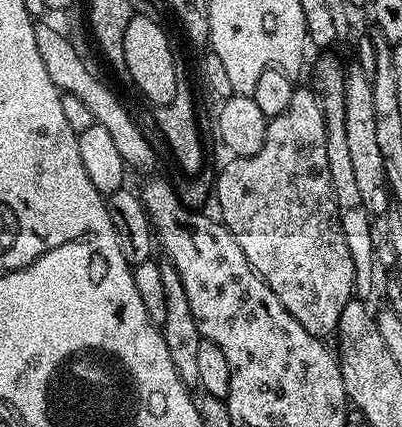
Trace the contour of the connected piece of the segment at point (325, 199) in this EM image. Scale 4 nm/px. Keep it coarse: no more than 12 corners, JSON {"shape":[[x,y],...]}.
{"shape":[[310,86],[213,179],[218,218],[306,331],[354,267]]}

